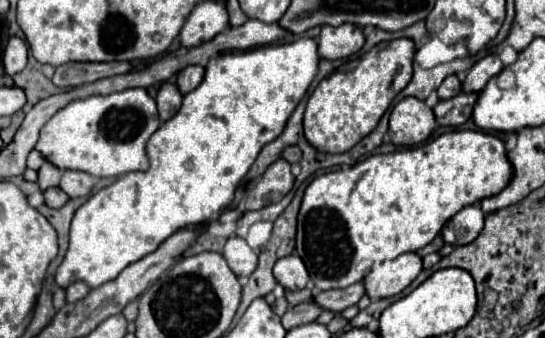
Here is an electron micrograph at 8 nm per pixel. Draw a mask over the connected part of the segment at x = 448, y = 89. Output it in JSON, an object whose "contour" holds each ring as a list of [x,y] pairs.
{"contour":[[[449,75],[449,77],[441,83],[441,87],[437,89],[439,99],[449,99],[449,97],[459,95],[459,93],[461,93],[461,83],[459,83],[459,79],[457,79],[455,75]]]}

